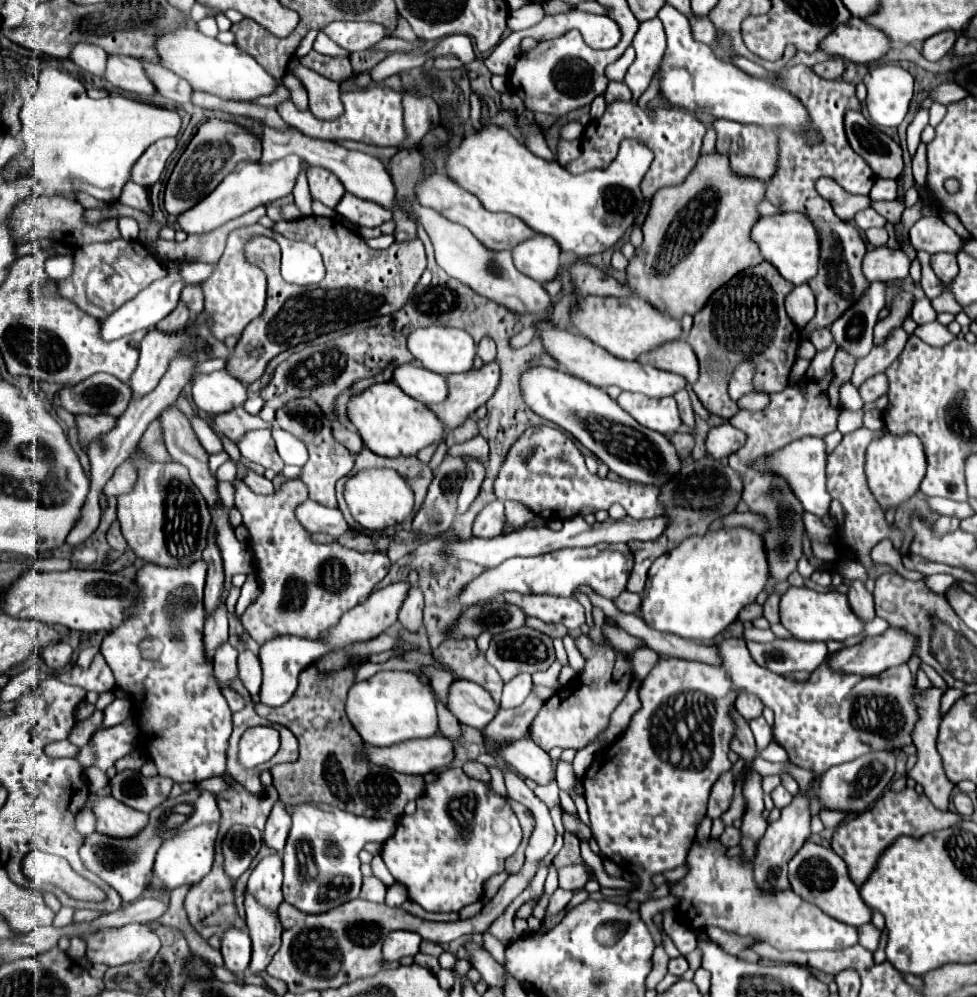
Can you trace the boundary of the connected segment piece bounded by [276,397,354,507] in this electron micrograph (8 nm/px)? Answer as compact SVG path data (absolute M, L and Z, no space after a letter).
M302 397L302 399L294 399L290 403L286 403L284 407L280 407L276 411L276 423L280 425L280 429L296 435L300 441L304 441L310 459L302 469L300 479L306 483L310 499L324 505L324 507L336 507L336 495L334 495L334 485L340 477L348 475L352 465L354 465L354 457L348 453L348 449L344 445L340 445L334 435L332 435L332 425L326 421L320 405L316 405L312 399Z

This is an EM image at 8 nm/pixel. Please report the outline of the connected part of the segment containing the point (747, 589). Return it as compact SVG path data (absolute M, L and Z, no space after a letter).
M750 529L708 531L704 537L688 537L688 541L682 541L680 547L672 549L672 553L664 553L664 557L658 557L652 563L638 613L646 625L656 631L708 643L736 619L740 609L754 603L766 581L768 567L764 561L764 547L760 545L760 535L752 533Z

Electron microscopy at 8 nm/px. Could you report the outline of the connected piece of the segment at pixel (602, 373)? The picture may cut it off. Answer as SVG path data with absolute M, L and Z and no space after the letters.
M548 323L540 325L540 337L544 341L546 351L568 369L568 373L584 379L586 383L594 385L594 387L610 387L610 385L618 385L624 391L632 391L632 393L644 393L648 397L668 397L674 395L678 389L682 389L686 385L684 377L674 375L674 373L664 373L660 369L654 369L650 365L642 365L638 361L620 361L618 357L612 357L606 353L606 349L600 349L598 345L594 345L588 339L582 339L578 335L572 335L564 329L556 329Z

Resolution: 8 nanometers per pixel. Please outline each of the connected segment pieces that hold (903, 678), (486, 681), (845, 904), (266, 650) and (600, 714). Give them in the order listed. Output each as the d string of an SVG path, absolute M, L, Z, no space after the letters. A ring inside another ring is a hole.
M724 639L722 643L718 643L718 649L724 657L724 663L720 667L680 659L660 659L640 687L640 711L632 717L624 735L620 735L610 747L604 747L596 753L590 769L582 777L592 823L592 835L598 841L600 851L608 859L612 859L616 865L638 877L634 897L636 901L648 901L652 897L652 891L656 889L652 883L654 875L686 863L686 855L692 847L696 829L706 815L710 789L722 773L732 769L732 763L728 759L728 741L736 727L728 717L728 709L734 705L734 699L740 691L756 693L764 701L764 705L773 710L775 741L786 749L794 765L808 769L814 775L822 775L832 765L854 761L872 751L892 751L912 745L912 731L920 715L914 705L918 689L914 685L914 675L910 673L908 665L882 671L876 677L860 677L852 673L834 671L824 661L812 673L808 683L792 683L782 675L756 665L746 649L744 639ZM868 693L880 693L884 697L896 699L902 709L902 717L896 721L884 719L884 723L876 725L864 719L856 709L856 699Z
M446 639L438 649L434 649L434 657L464 679L482 685L494 697L494 701L500 703L504 681L496 669L492 669L492 665L488 665L488 661L478 653L476 641Z
M806 841L802 845L802 849L788 863L788 879L790 879L792 891L796 895L800 895L804 901L820 907L826 915L834 917L836 921L842 921L842 923L854 925L854 927L870 923L872 909L862 901L858 887L852 883L844 861L832 849Z
M276 637L276 641L268 641L264 647L260 647L260 665L264 673L260 701L268 707L282 707L284 703L288 703L298 689L300 671L312 665L316 657L322 657L324 653L330 651L332 649L324 649L324 645L320 645L320 639L304 641L302 637Z
M580 633L574 637L578 651L586 659L586 667L582 673L578 673L568 685L560 687L538 711L530 725L530 737L536 745L540 745L544 751L550 751L552 747L572 747L582 749L588 745L600 731L608 727L610 713L618 707L618 703L624 699L626 691L630 689L630 683L634 679L634 669L630 663L630 655L618 647L614 647L606 637L602 643L596 643L590 639L588 633Z

